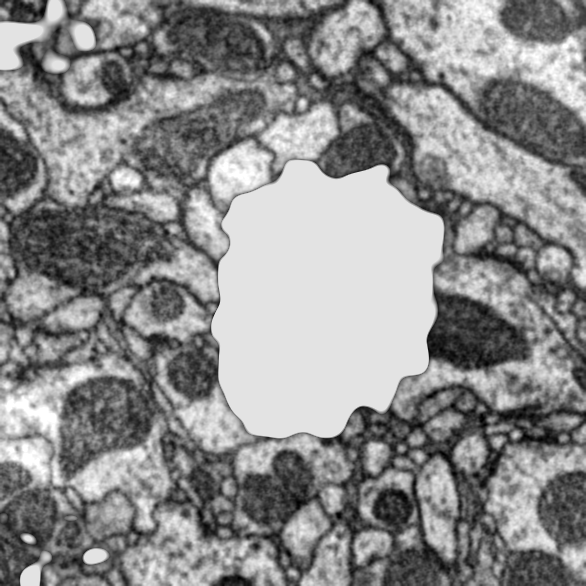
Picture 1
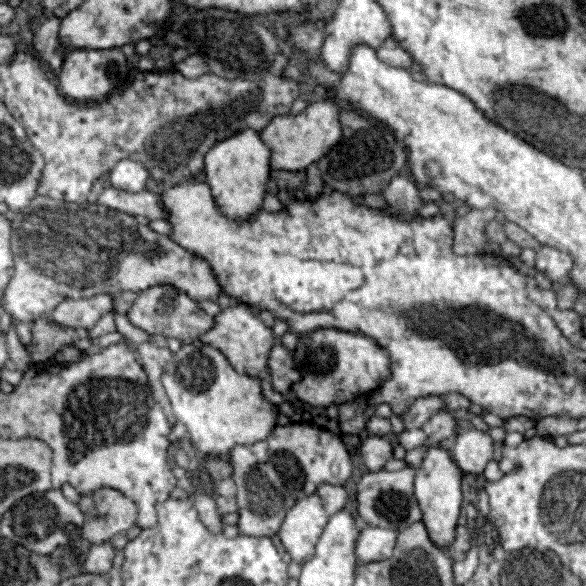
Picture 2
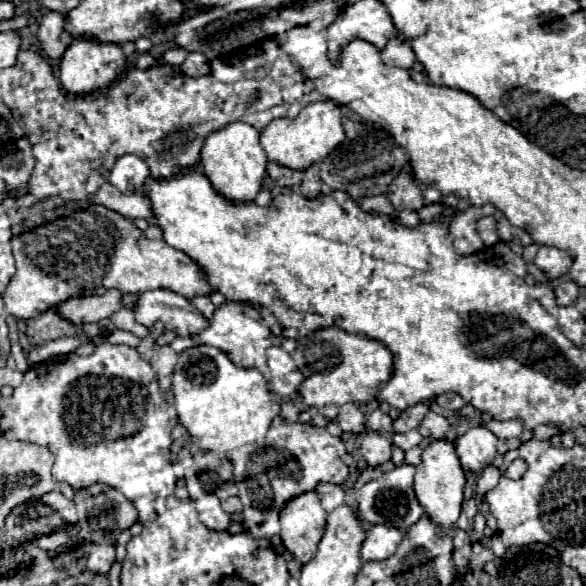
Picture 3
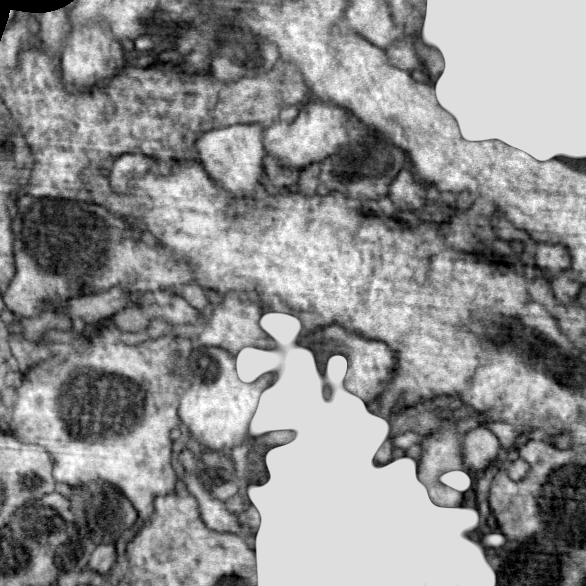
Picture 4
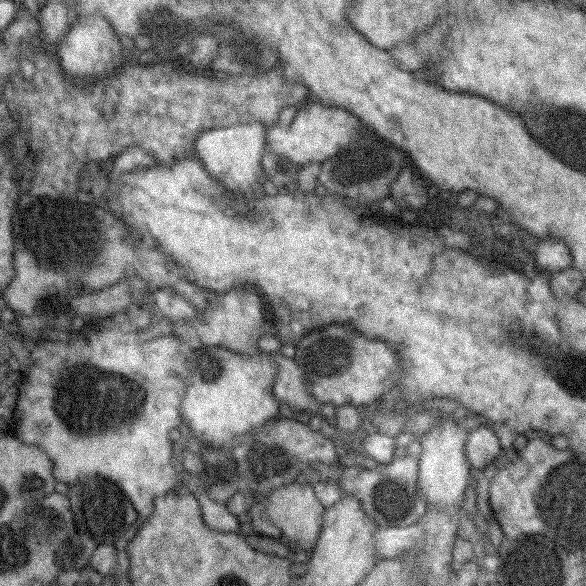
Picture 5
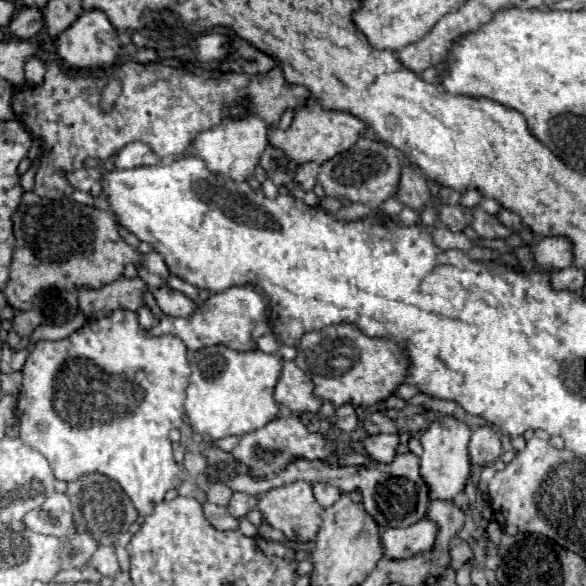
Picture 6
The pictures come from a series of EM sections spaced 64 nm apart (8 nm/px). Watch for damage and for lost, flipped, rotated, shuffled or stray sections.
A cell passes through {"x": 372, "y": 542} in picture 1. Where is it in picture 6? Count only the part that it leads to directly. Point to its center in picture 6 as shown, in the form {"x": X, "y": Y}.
{"x": 398, "y": 543}

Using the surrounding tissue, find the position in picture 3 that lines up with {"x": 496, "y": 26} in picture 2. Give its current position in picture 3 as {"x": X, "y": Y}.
{"x": 496, "y": 26}

